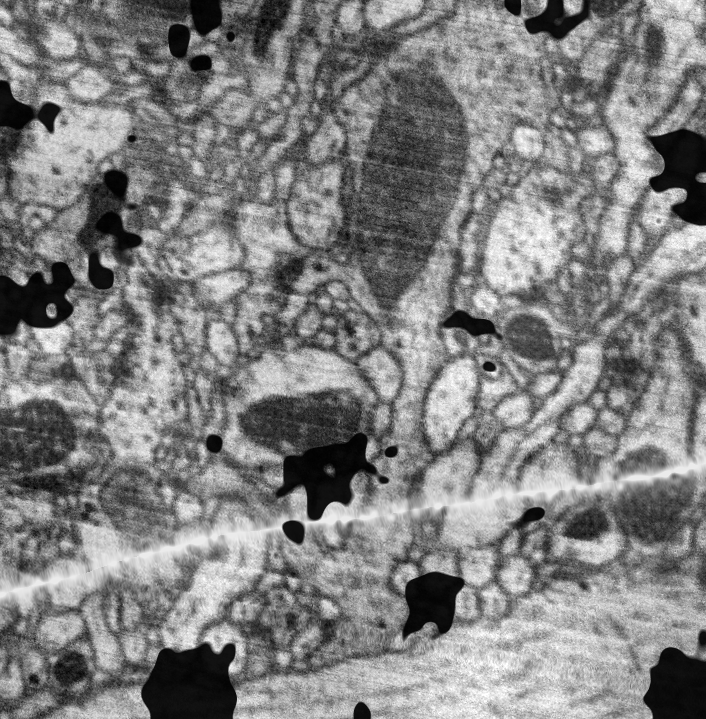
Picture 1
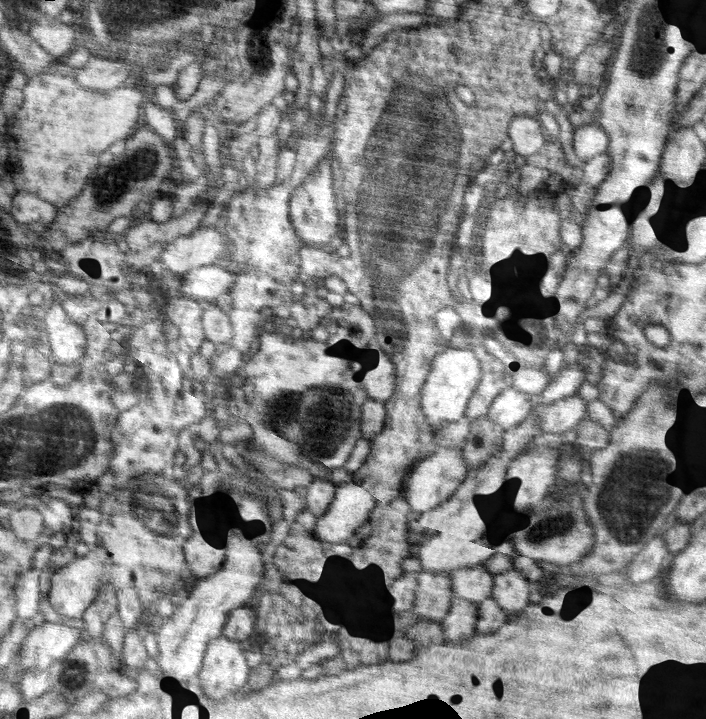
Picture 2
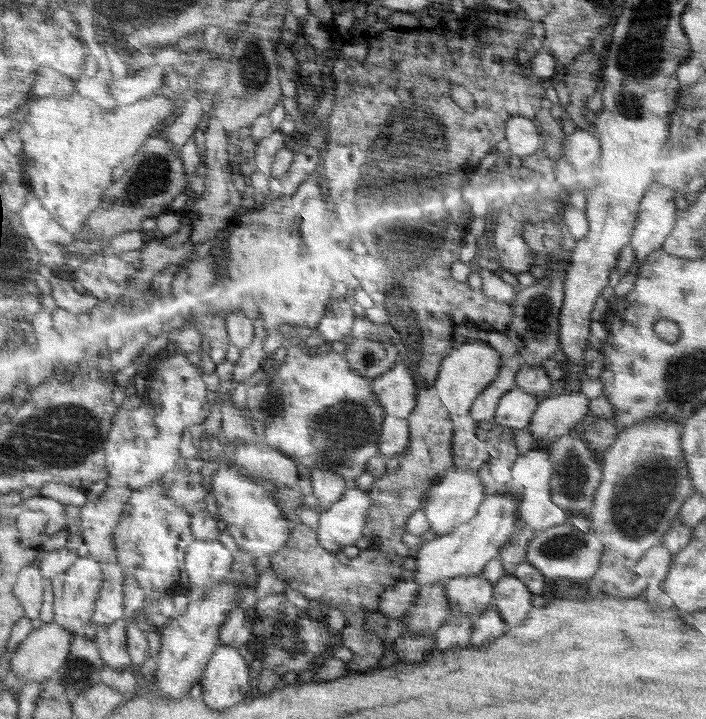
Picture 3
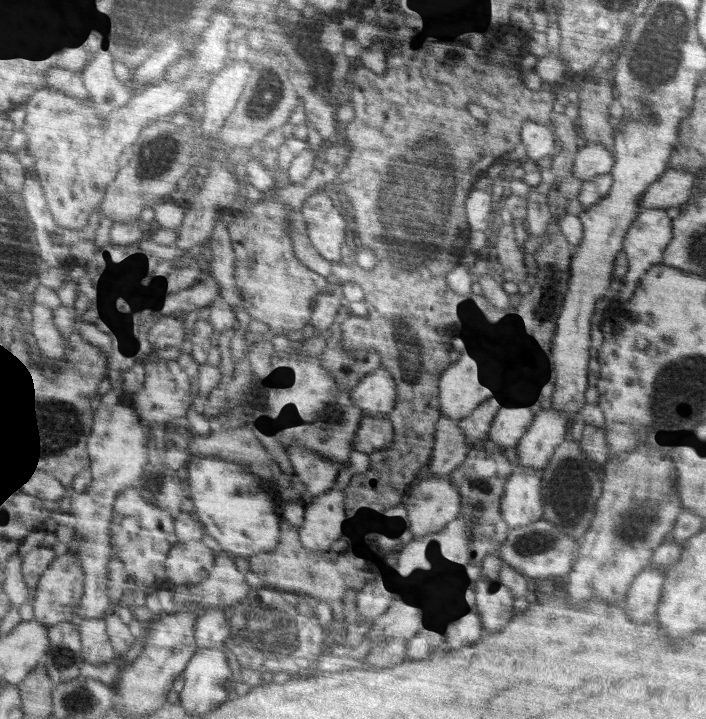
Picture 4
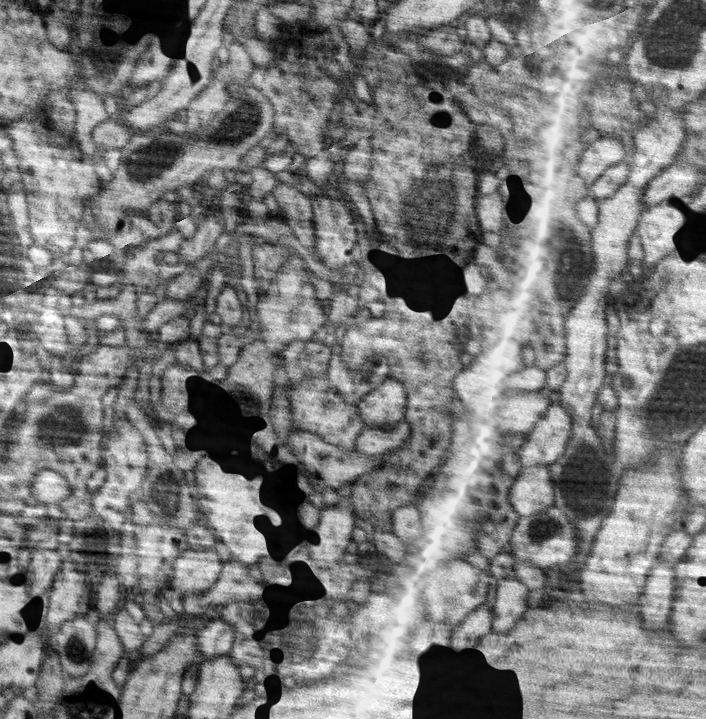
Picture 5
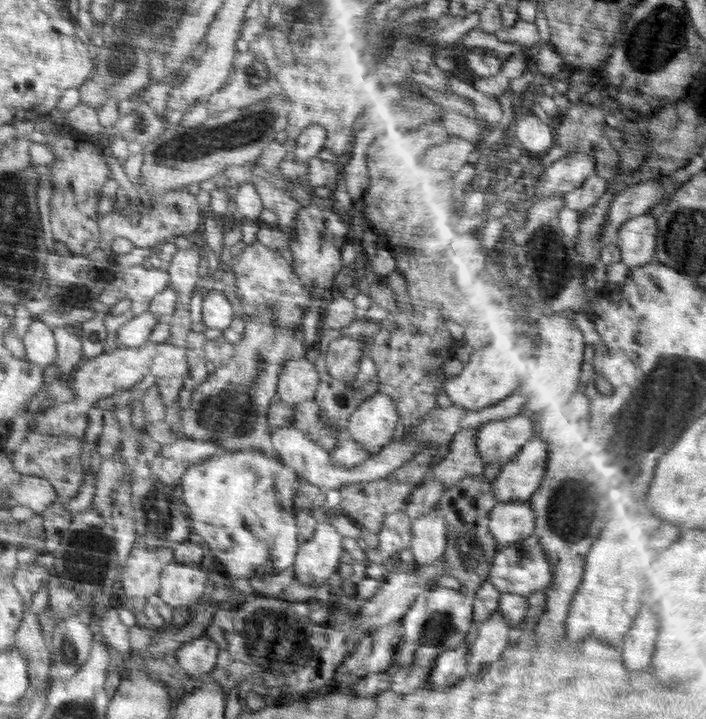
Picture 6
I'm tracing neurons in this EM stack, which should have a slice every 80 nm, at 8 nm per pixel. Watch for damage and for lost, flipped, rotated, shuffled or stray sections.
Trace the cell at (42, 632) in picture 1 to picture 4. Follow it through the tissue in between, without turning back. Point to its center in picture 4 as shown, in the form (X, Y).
(12, 657)

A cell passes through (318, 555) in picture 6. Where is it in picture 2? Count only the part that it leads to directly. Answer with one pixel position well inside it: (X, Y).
(351, 508)

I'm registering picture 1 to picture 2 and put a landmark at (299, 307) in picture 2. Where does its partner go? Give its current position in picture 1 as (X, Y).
(301, 315)

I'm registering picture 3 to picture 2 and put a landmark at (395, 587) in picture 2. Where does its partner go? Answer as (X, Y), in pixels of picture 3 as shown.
(399, 587)

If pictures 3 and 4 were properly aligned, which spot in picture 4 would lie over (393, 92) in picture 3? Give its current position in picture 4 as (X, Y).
(408, 98)

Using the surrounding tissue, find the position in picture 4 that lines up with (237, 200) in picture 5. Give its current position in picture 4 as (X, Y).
(225, 200)

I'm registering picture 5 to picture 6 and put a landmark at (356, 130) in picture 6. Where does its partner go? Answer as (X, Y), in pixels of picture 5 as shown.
(333, 138)

